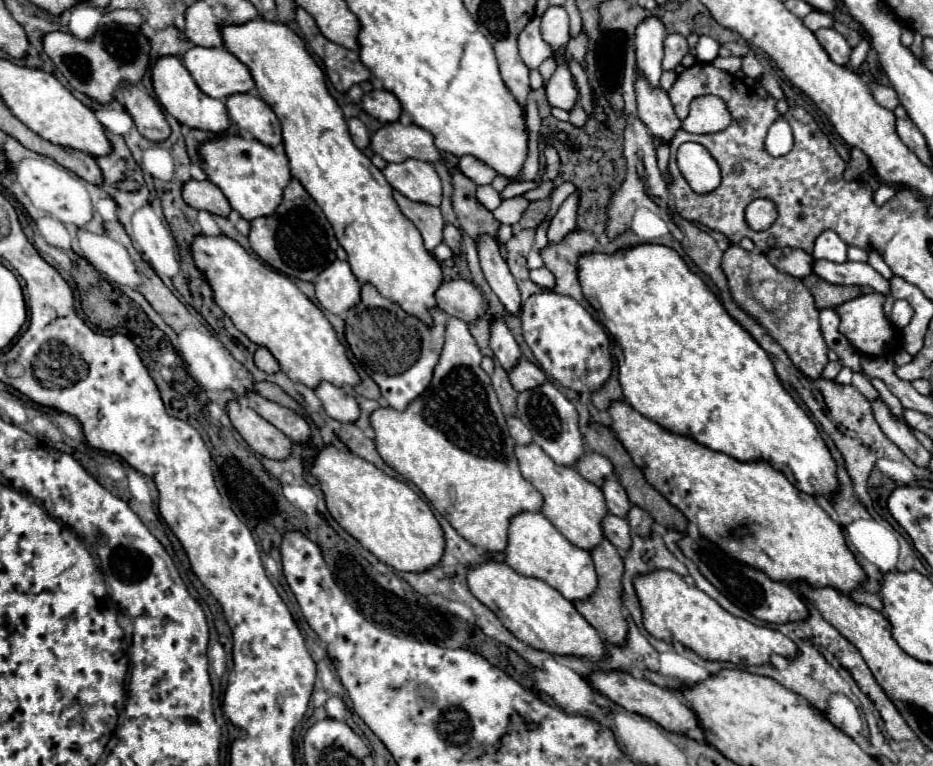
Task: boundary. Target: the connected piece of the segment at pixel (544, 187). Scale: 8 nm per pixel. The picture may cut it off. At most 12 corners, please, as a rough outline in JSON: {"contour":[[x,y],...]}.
{"contour":[[543,181],[537,189],[525,193],[529,201],[547,199],[555,183]]}

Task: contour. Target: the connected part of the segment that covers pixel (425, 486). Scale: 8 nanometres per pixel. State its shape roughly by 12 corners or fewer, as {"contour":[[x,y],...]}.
{"contour":[[465,321],[405,411],[383,461],[471,545],[539,511]]}

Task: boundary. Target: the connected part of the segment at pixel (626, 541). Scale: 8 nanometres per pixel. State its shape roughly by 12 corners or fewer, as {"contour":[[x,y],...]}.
{"contour":[[607,513],[603,535],[621,551],[631,547],[631,529],[623,517]]}

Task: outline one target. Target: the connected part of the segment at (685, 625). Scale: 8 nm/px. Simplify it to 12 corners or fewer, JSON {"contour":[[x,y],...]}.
{"contour":[[669,569],[635,593],[645,629],[701,659],[795,657],[777,629],[727,613]]}

